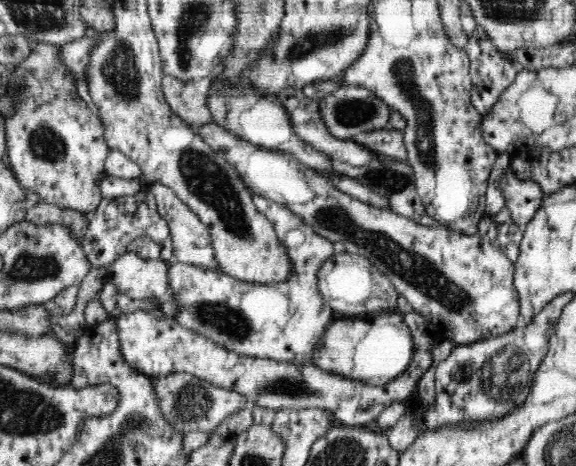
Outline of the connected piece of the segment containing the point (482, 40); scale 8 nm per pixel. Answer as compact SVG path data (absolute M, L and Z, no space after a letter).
M477 25L475 30L472 30L465 50L470 58L471 102L484 115L491 110L499 95L516 79L517 72L513 67L512 59L495 46L481 25Z

